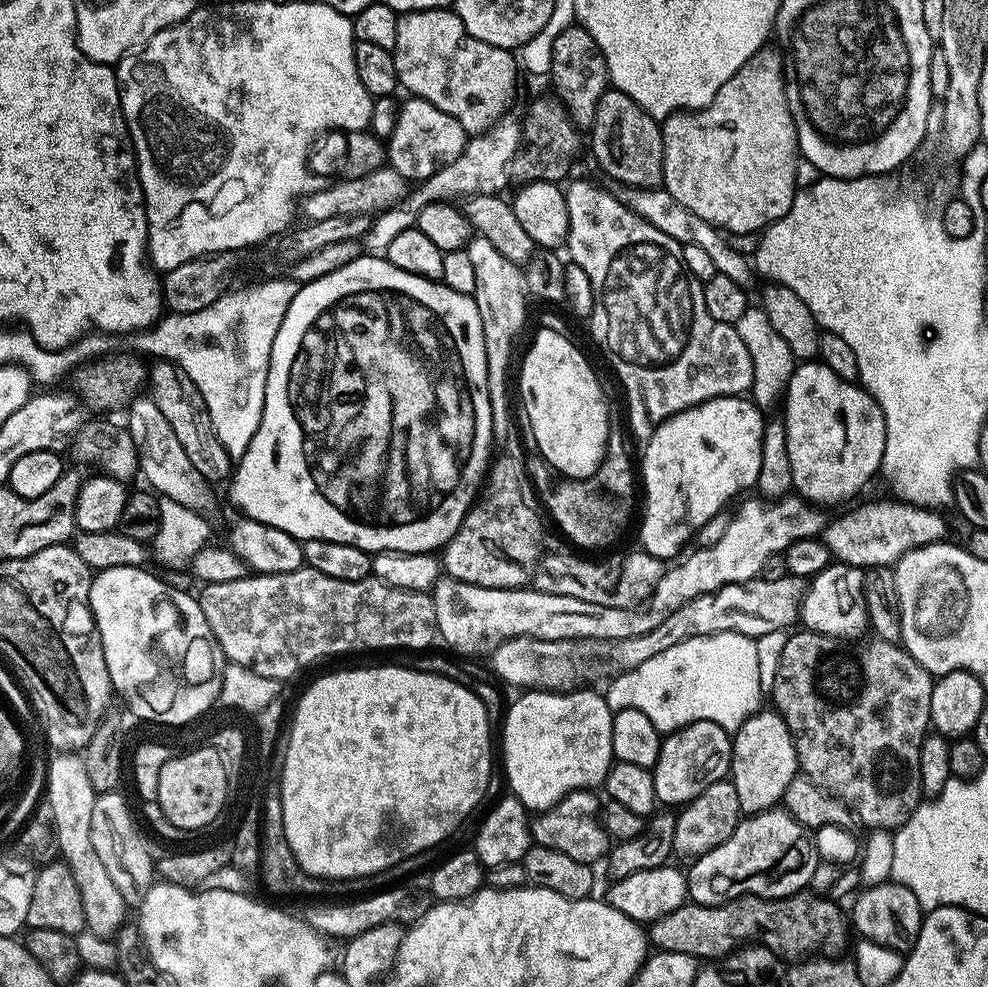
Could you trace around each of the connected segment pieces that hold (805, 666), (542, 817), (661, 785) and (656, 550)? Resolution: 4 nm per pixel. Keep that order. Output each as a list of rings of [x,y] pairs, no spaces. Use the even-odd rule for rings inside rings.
[[[807,630],[793,631],[788,637],[786,646],[782,649],[782,658],[778,666],[778,674],[774,678],[774,690],[770,694],[775,711],[786,722],[792,739],[796,742],[796,762],[799,771],[810,782],[835,796],[852,811],[853,817],[865,824],[868,830],[895,830],[908,821],[910,814],[922,803],[919,774],[919,750],[926,733],[932,723],[930,714],[930,698],[934,677],[920,663],[904,651],[899,643],[891,644],[879,638],[865,639],[863,642],[845,642],[834,636],[824,636],[821,632]]]
[[[592,790],[572,792],[547,812],[539,813],[530,824],[533,841],[583,864],[595,865],[596,860],[603,861],[608,855],[610,837],[600,817],[602,800],[596,795]]]
[[[699,720],[663,737],[656,767],[651,769],[661,805],[683,806],[698,798],[706,786],[725,779],[732,767],[732,736],[714,722]]]
[[[738,395],[707,400],[658,424],[651,436],[647,437],[645,444],[648,445],[644,448],[642,500],[643,504],[645,500],[645,504],[644,517],[640,520],[639,547],[649,556],[657,556],[665,562],[679,557],[680,547],[687,540],[691,541],[700,528],[710,522],[710,518],[721,515],[732,496],[738,495],[743,488],[751,489],[762,466],[765,423],[765,413],[751,399]]]

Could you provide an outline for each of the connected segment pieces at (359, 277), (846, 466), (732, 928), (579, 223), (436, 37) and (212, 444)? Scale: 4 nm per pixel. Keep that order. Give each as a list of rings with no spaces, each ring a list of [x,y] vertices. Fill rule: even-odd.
[[[362,254],[350,266],[342,266],[342,270],[334,270],[334,274],[326,274],[308,284],[300,284],[298,294],[294,294],[294,302],[290,302],[290,310],[286,310],[286,318],[282,318],[282,326],[278,326],[278,334],[274,338],[274,346],[270,350],[270,366],[268,368],[290,368],[292,358],[296,354],[276,354],[273,348],[296,348],[304,342],[304,364],[296,364],[296,380],[274,380],[268,372],[266,374],[266,398],[262,410],[262,422],[250,438],[250,446],[246,454],[278,454],[278,468],[248,468],[248,472],[234,472],[233,484],[229,486],[229,497],[234,500],[248,500],[248,508],[243,515],[249,520],[262,520],[280,516],[280,500],[288,500],[288,508],[304,508],[304,500],[312,500],[312,532],[328,532],[326,542],[350,542],[350,546],[358,546],[358,550],[375,554],[377,552],[430,552],[435,553],[443,549],[452,536],[462,526],[468,509],[472,507],[482,488],[482,481],[490,467],[488,451],[494,448],[492,443],[492,411],[490,410],[490,394],[488,393],[488,379],[486,378],[486,342],[482,334],[482,314],[478,314],[475,295],[458,294],[458,290],[450,290],[439,280],[427,280],[418,274],[406,274],[406,270],[398,270],[398,266],[391,264],[380,254]],[[362,294],[374,294],[378,298],[366,298],[366,302],[352,304],[350,300]],[[340,312],[356,312],[356,318],[366,318],[364,322],[374,322],[374,334],[380,332],[380,346],[396,346],[398,350],[390,352],[394,360],[388,360],[388,366],[394,362],[402,362],[396,368],[398,374],[380,374],[380,394],[388,396],[390,418],[384,418],[384,440],[382,446],[384,454],[380,452],[380,438],[374,438],[374,476],[370,476],[370,416],[366,414],[366,402],[372,402],[372,394],[368,386],[372,386],[372,378],[368,374],[376,374],[376,366],[370,366],[370,372],[362,364],[358,364],[352,346],[348,344],[340,324]]]
[[[800,362],[797,363],[795,371],[785,388],[782,397],[782,405],[784,404],[784,413],[782,419],[784,421],[784,429],[786,430],[786,454],[790,454],[790,474],[792,475],[792,487],[795,495],[800,499],[808,501],[813,506],[825,506],[824,504],[840,504],[843,500],[848,500],[851,496],[856,496],[868,483],[872,480],[872,475],[880,472],[880,463],[884,457],[884,447],[886,446],[886,422],[882,410],[874,402],[874,398],[865,392],[859,383],[851,380],[843,380],[838,378],[838,374],[834,374],[834,370],[830,370],[822,362]]]
[[[812,894],[784,896],[780,900],[764,900],[761,896],[740,896],[725,904],[694,904],[685,902],[681,908],[653,920],[646,935],[653,949],[695,956],[701,962],[711,962],[729,956],[737,948],[755,942],[788,962],[823,954],[836,958],[848,944],[850,924],[840,913],[841,906],[832,898],[817,898]]]
[[[574,180],[567,185],[564,194],[568,211],[566,249],[572,255],[569,256],[571,263],[586,270],[592,288],[598,288],[602,278],[610,278],[606,275],[606,266],[602,266],[610,258],[624,260],[624,254],[638,246],[650,246],[658,240],[668,242],[670,239],[670,234],[662,234],[662,230],[647,224],[641,216],[636,216],[611,191],[606,192],[588,180]]]
[[[427,8],[421,12],[403,13],[398,22],[398,42],[394,42],[391,50],[400,79],[399,87],[405,88],[413,97],[438,106],[438,110],[446,110],[446,114],[458,121],[469,137],[489,132],[507,117],[504,115],[516,96],[517,57],[507,48],[495,48],[471,36],[455,10]]]
[[[160,360],[149,371],[148,392],[151,400],[162,411],[165,419],[170,423],[177,439],[179,439],[191,463],[211,484],[217,484],[227,475],[231,475],[234,462],[225,446],[216,436],[212,428],[212,419],[206,410],[205,399],[194,382],[190,381],[179,364],[173,361]]]

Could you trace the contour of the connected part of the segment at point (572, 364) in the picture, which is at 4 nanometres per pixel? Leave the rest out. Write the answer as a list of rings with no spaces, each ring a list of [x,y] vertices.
[[[544,328],[532,340],[528,353],[524,356],[524,365],[520,368],[520,392],[524,395],[524,412],[528,415],[528,428],[532,431],[532,440],[536,443],[539,459],[543,460],[553,473],[569,480],[590,478],[594,470],[604,461],[608,449],[608,400],[604,397],[604,388],[596,377],[588,360],[563,336],[552,328]]]

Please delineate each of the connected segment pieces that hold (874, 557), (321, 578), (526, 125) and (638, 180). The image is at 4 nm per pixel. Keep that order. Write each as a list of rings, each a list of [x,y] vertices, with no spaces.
[[[894,498],[866,502],[832,519],[821,531],[820,539],[831,557],[855,568],[891,567],[902,554],[922,546],[941,543],[947,536],[946,522],[935,509],[918,507]]]
[[[305,566],[286,574],[270,574],[269,576],[252,574],[249,577],[242,578],[244,584],[234,584],[232,581],[214,582],[216,588],[211,588],[208,583],[205,583],[200,588],[201,592],[198,592],[198,599],[202,606],[202,614],[206,614],[206,622],[210,622],[210,630],[214,630],[214,638],[218,642],[220,651],[224,653],[225,661],[238,666],[252,668],[255,673],[262,674],[265,678],[288,682],[291,676],[296,676],[299,672],[304,672],[313,667],[309,660],[296,660],[296,636],[300,636],[300,644],[304,644],[304,640],[324,640],[324,644],[336,644],[336,648],[349,648],[352,654],[359,654],[359,652],[366,651],[367,648],[428,648],[432,643],[437,643],[438,633],[436,630],[434,602],[429,593],[402,590],[375,578],[340,584],[342,578],[328,580],[329,577],[330,574],[318,574],[318,570]]]
[[[555,98],[534,101],[525,110],[524,120],[519,121],[519,126],[520,145],[508,167],[509,185],[523,186],[534,182],[560,184],[567,181],[568,171],[572,168],[572,155],[580,148],[581,133],[568,119],[560,101]]]
[[[609,87],[598,102],[592,135],[592,156],[615,183],[629,188],[659,188],[664,182],[664,133],[657,117],[642,110],[626,94]]]

